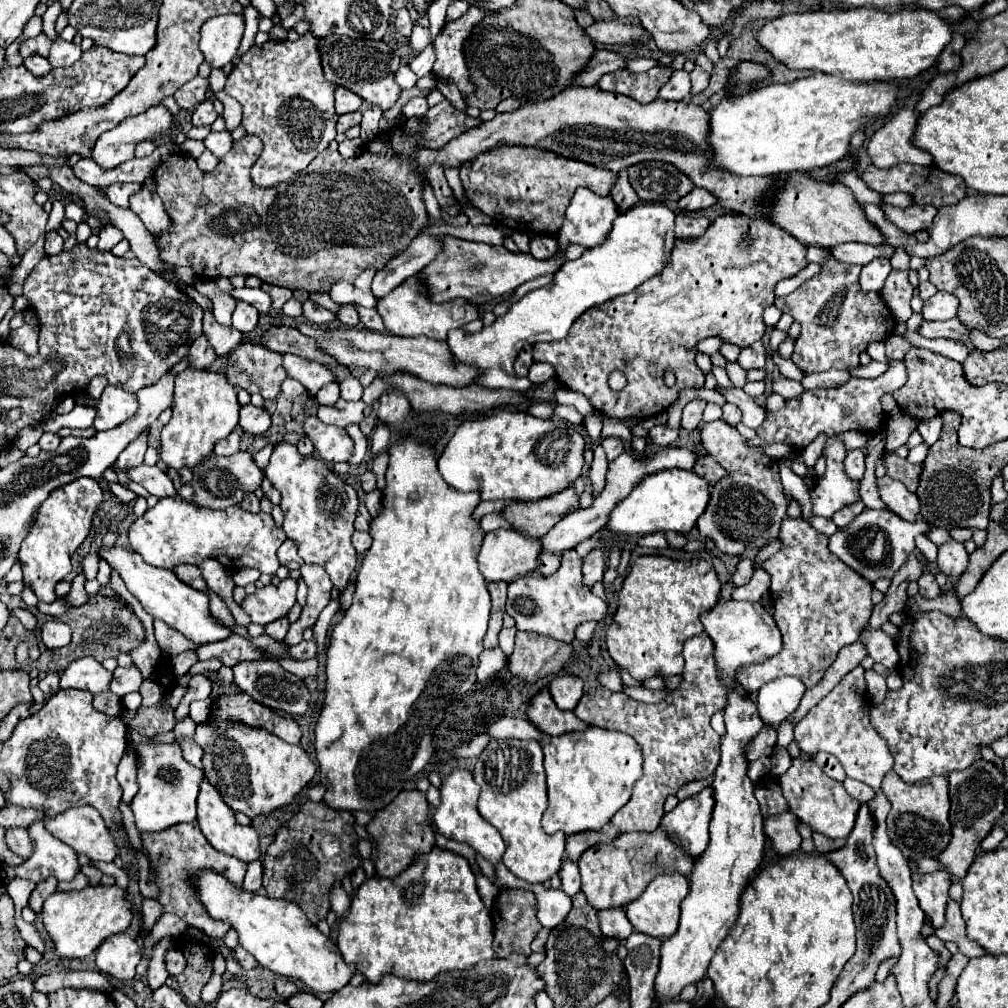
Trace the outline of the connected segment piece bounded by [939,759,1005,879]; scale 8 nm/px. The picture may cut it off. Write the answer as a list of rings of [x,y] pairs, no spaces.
[[[985,759],[975,761],[971,767],[963,771],[949,773],[949,793],[951,793],[951,823],[953,823],[953,839],[947,849],[939,855],[939,861],[949,867],[949,873],[955,879],[963,879],[967,869],[977,857],[979,843],[987,837],[993,829],[995,821],[1005,811],[1005,789],[1003,789],[1005,775],[1001,769]]]

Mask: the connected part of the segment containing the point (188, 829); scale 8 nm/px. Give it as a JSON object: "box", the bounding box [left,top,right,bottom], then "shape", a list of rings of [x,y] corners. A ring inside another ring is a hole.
{"box":[141,821,247,939],"shape":[[[197,821],[179,823],[165,831],[159,831],[159,833],[141,833],[141,841],[143,841],[143,849],[147,851],[147,857],[149,857],[153,883],[159,889],[159,895],[155,899],[161,903],[163,913],[173,913],[173,915],[181,917],[189,927],[201,929],[211,939],[223,939],[225,933],[229,931],[229,925],[225,921],[215,921],[207,915],[203,905],[195,899],[189,879],[201,869],[215,869],[215,871],[221,871],[223,875],[227,875],[227,879],[233,881],[235,885],[243,885],[247,865],[239,859],[233,859],[231,855],[215,851],[211,847],[211,843],[207,843],[207,839],[203,839],[203,833],[199,831]]]}

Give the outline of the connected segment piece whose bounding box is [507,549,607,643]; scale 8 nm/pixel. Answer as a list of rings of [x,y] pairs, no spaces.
[[[571,549],[563,551],[561,565],[553,575],[523,575],[511,581],[507,613],[515,617],[515,627],[519,631],[533,631],[559,639],[563,643],[571,643],[575,637],[575,627],[585,621],[601,621],[607,613],[607,605],[583,583],[583,559],[577,555],[575,549]]]

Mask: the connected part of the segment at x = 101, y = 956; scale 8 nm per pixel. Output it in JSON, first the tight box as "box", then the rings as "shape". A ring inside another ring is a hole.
{"box":[97,933,141,979],"shape":[[[125,933],[107,937],[97,949],[97,969],[115,979],[133,979],[135,967],[141,961],[141,949],[135,939]]]}

